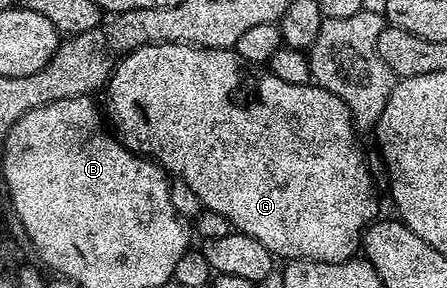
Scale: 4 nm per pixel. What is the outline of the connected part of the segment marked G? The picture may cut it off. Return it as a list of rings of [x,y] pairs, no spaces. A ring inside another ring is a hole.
[[[149,44],[143,48],[138,48],[135,52],[130,52],[122,59],[119,64],[114,67],[114,73],[110,76],[108,81],[108,93],[110,92],[110,112],[114,115],[113,127],[116,129],[117,135],[120,137],[123,144],[130,149],[131,152],[137,152],[151,160],[156,164],[161,164],[163,169],[171,177],[183,180],[187,186],[192,190],[192,194],[196,194],[196,198],[200,198],[203,209],[208,212],[215,212],[216,214],[224,214],[224,218],[228,218],[231,229],[235,232],[243,232],[252,238],[256,238],[256,242],[260,242],[260,246],[264,246],[275,258],[281,258],[283,261],[289,262],[292,260],[315,260],[316,262],[332,262],[339,264],[345,260],[355,259],[354,252],[363,247],[364,237],[368,225],[379,215],[378,212],[378,196],[379,193],[374,187],[372,178],[366,169],[366,161],[364,159],[364,152],[358,149],[358,140],[354,137],[356,134],[356,127],[353,118],[350,116],[349,108],[336,96],[324,88],[318,87],[314,82],[308,84],[301,84],[300,86],[292,86],[292,82],[283,82],[281,78],[276,78],[268,70],[258,70],[253,76],[251,65],[238,57],[238,53],[228,48],[196,48],[193,44]]]

